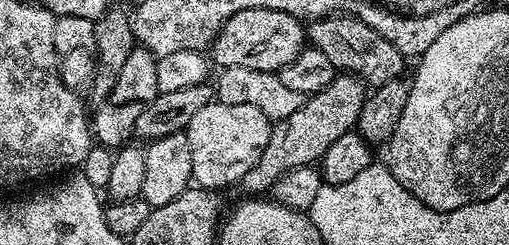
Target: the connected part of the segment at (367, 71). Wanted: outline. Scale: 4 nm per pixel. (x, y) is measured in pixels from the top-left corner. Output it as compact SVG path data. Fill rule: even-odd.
M322 16L312 23L307 30L307 38L318 50L323 52L337 67L338 71L360 78L366 87L376 88L388 82L396 82L405 70L406 55L391 44L375 28L359 18L352 16Z

